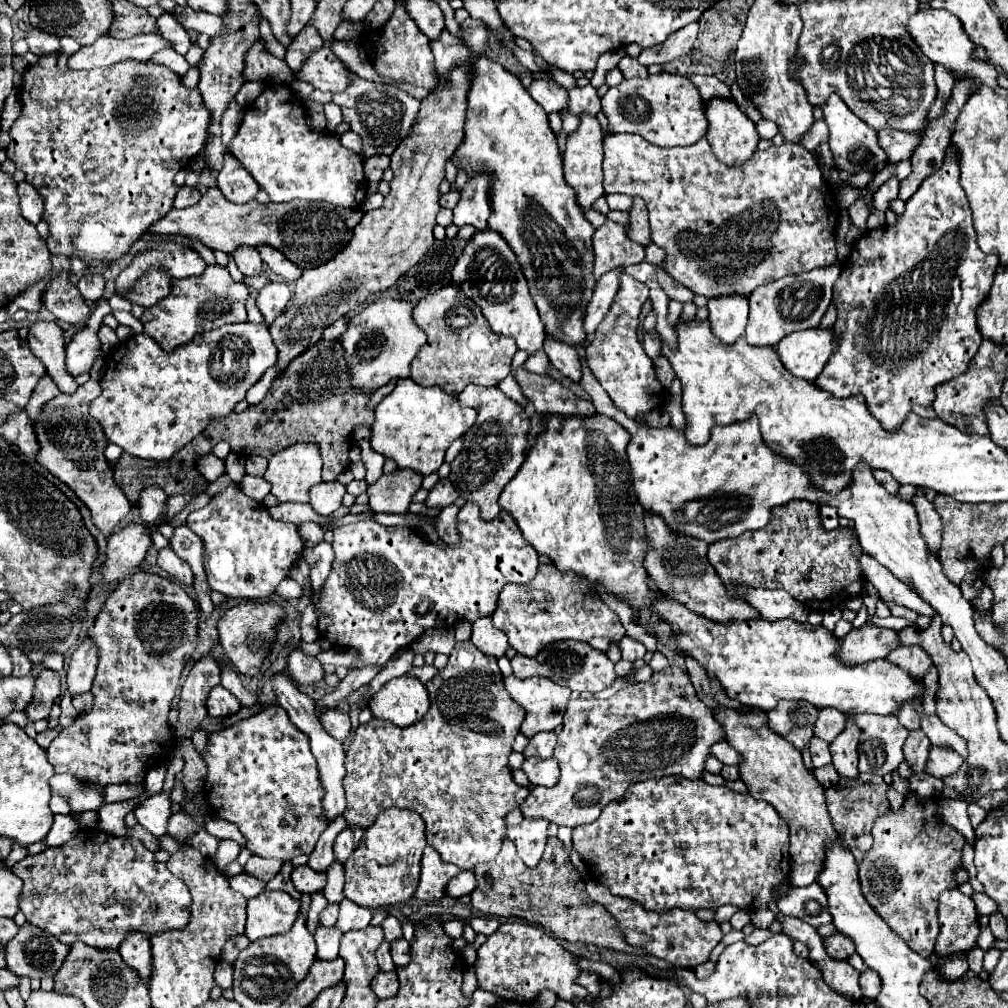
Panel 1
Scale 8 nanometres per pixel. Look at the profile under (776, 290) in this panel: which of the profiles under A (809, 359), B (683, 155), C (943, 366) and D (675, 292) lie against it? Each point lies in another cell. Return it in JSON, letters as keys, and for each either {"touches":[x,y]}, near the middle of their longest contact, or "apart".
{"A":{"touches":[795,331]},"B":{"touches":[792,274]},"C":{"touches":[834,283]},"D":"apart"}

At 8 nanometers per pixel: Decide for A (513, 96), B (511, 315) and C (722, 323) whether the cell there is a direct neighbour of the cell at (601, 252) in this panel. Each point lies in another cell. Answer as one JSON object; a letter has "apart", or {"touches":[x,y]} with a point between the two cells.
{"A":{"touches":[593,256]},"B":"apart","C":"apart"}

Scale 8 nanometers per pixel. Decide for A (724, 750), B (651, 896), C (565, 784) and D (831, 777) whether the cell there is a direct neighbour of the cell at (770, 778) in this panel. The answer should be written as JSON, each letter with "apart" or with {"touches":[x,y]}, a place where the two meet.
{"A":{"touches":[736,751]},"B":{"touches":[784,823]},"C":{"touches":[721,722]},"D":{"touches":[816,780]}}

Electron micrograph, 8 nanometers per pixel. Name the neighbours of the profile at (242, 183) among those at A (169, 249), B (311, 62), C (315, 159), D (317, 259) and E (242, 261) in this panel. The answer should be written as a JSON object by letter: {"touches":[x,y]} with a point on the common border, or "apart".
{"A":"apart","B":"apart","C":{"touches":[244,167]},"D":{"touches":[229,199]},"E":"apart"}

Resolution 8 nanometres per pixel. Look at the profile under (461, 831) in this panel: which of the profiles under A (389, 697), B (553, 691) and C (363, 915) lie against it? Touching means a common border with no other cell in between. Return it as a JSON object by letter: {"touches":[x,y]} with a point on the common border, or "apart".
{"A":{"touches":[413,723]},"B":{"touches":[514,701]},"C":"apart"}

